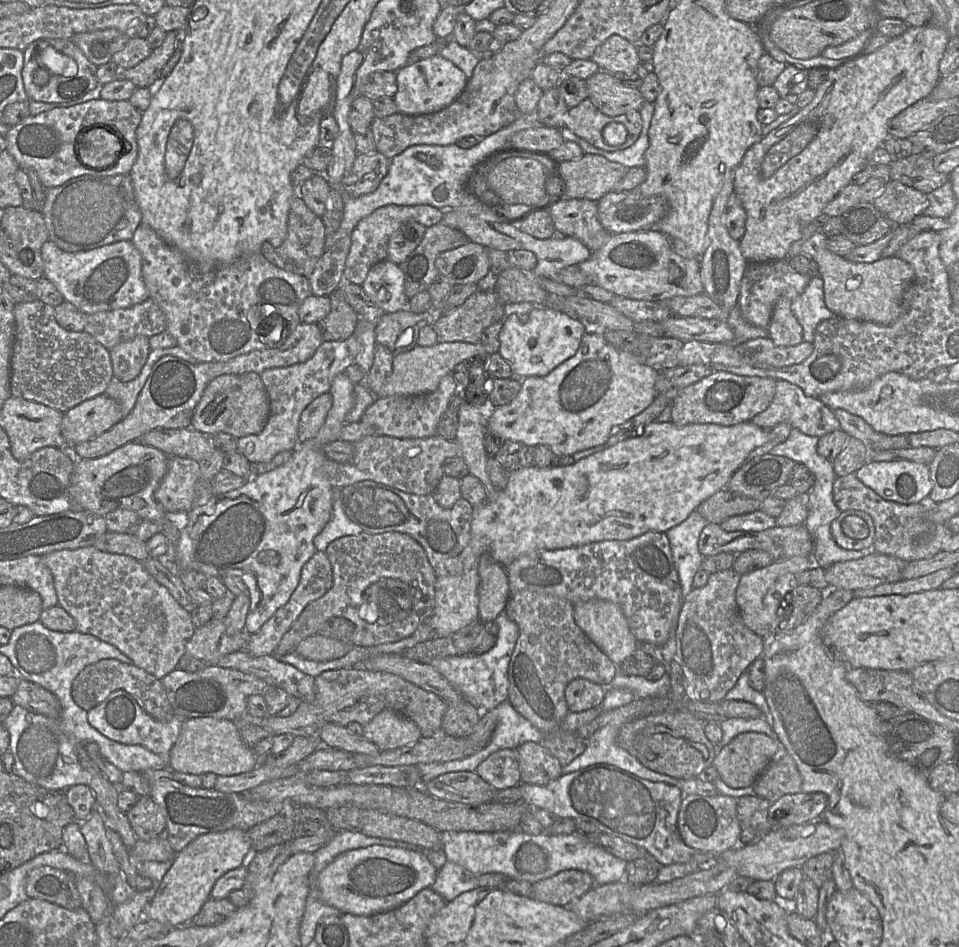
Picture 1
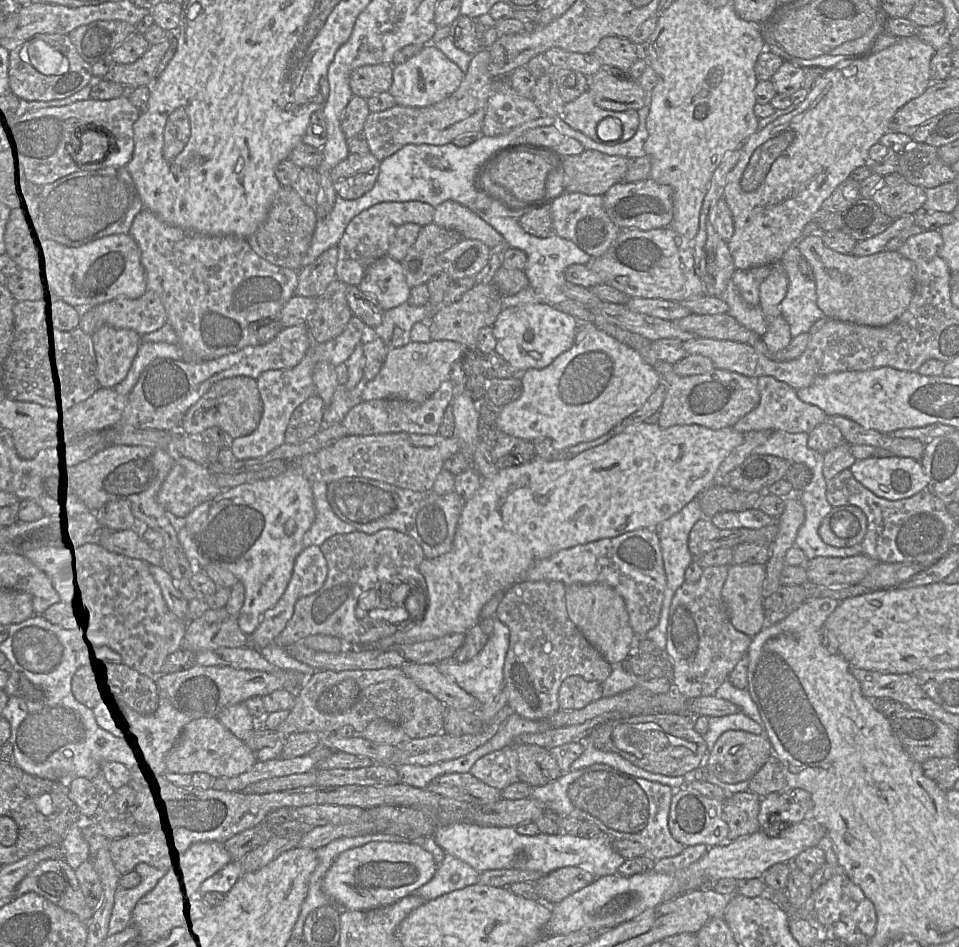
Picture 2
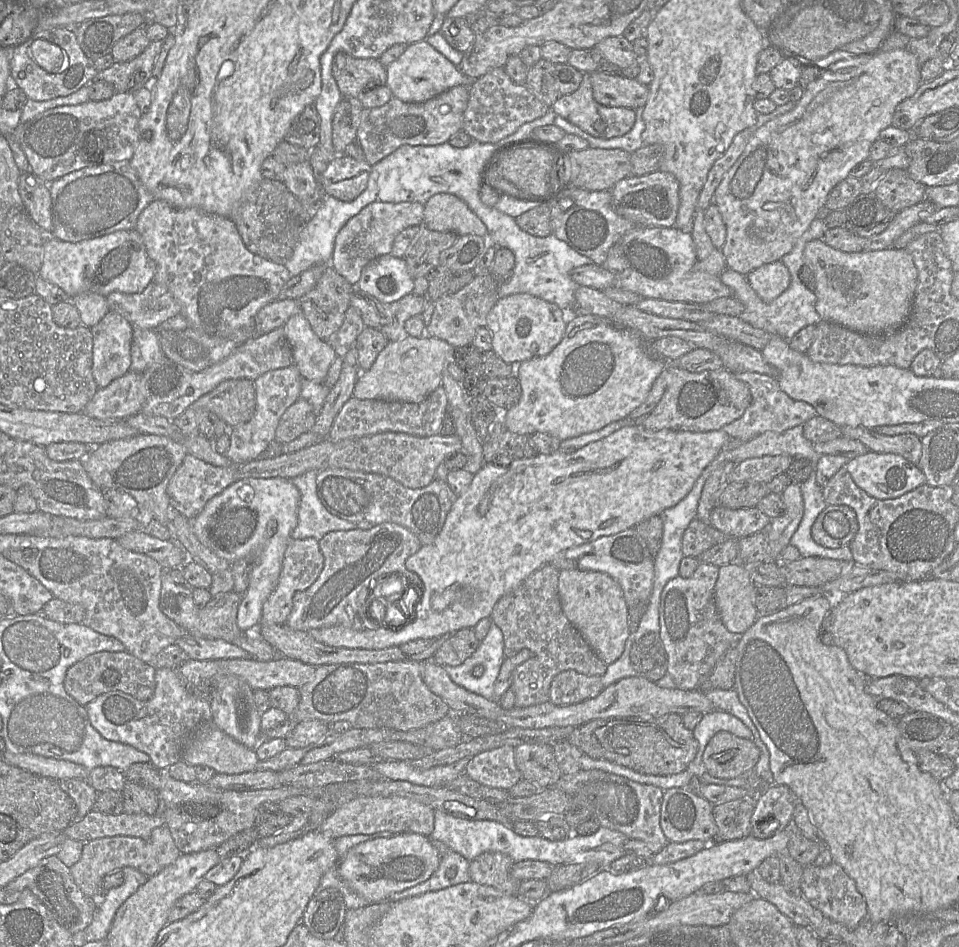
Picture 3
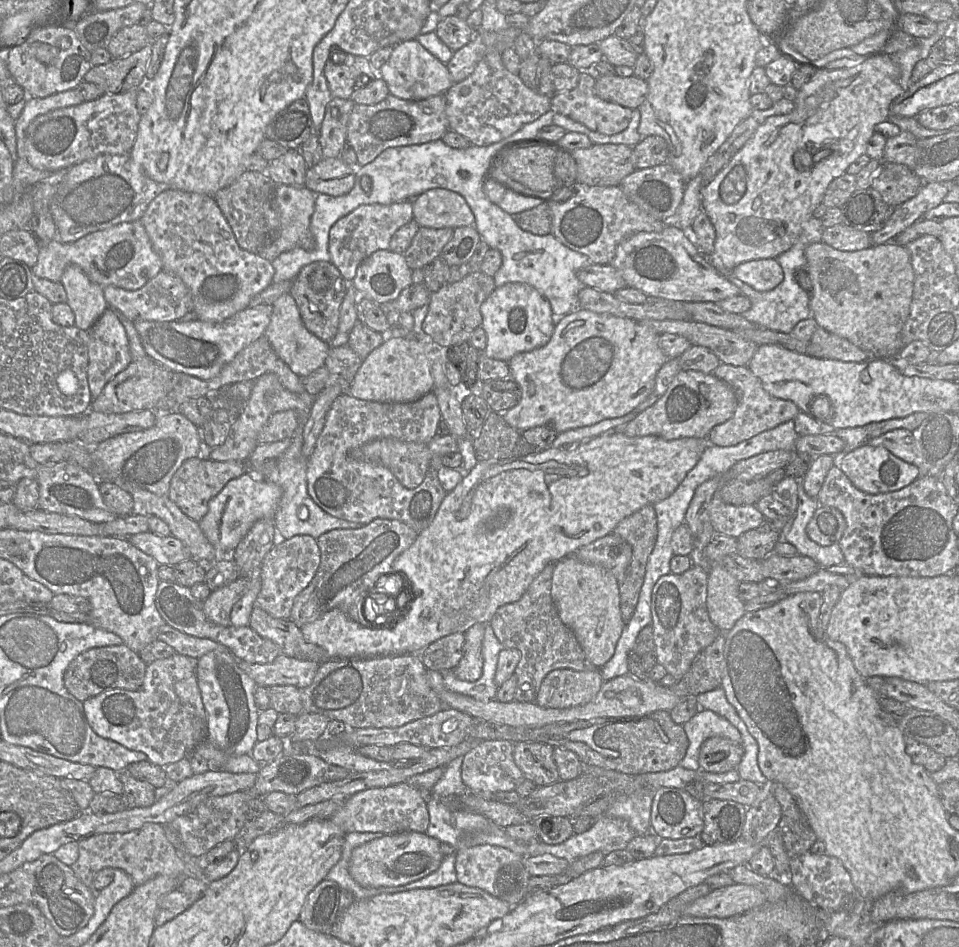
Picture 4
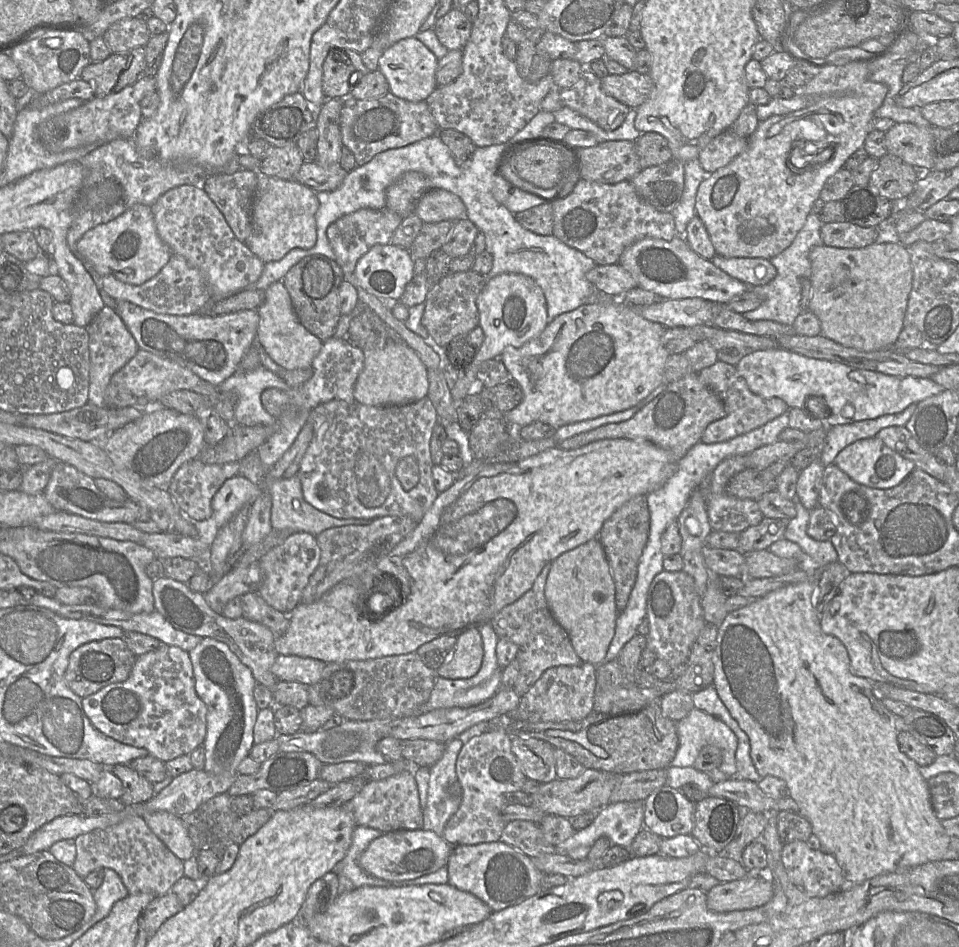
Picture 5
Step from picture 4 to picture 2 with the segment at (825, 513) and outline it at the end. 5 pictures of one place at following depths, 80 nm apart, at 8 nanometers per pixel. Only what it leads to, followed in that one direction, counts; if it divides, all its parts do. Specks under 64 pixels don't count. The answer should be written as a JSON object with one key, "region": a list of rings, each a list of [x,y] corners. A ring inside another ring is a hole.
{"region":[[[852,505],[832,507],[818,529],[824,543],[837,548],[860,545],[867,531],[867,517]]]}

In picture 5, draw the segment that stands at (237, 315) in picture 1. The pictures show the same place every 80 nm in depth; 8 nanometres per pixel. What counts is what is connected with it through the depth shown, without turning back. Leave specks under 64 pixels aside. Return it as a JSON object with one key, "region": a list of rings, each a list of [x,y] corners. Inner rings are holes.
{"region":[[[181,185],[170,189],[150,207],[158,236],[170,247],[172,254],[183,256],[191,266],[201,272],[209,287],[211,302],[226,299],[246,290],[260,278],[264,263],[235,237],[223,215],[202,187]]]}

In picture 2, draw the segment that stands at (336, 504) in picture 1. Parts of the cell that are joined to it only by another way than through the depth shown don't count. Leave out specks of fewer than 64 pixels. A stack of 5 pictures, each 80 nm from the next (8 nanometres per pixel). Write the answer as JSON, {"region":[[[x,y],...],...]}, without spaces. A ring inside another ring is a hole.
{"region":[[[312,482],[315,519],[303,536],[304,547],[321,546],[325,540],[336,534],[357,531],[356,528],[338,518],[327,500],[327,483]]]}

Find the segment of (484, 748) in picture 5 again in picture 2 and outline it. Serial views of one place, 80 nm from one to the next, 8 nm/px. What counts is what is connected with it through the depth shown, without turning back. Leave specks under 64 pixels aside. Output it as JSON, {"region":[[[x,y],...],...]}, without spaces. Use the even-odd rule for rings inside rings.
{"region":[[[508,746],[482,756],[473,764],[469,773],[500,791],[520,781],[515,746]]]}

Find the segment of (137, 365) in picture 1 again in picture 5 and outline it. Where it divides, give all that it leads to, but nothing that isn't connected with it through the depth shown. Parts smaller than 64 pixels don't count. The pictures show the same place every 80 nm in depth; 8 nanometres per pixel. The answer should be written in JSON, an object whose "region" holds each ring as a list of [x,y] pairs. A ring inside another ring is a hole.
{"region":[[[104,306],[86,327],[89,337],[90,382],[88,403],[106,407],[105,391],[111,377],[124,367],[137,353],[138,345],[113,309]]]}

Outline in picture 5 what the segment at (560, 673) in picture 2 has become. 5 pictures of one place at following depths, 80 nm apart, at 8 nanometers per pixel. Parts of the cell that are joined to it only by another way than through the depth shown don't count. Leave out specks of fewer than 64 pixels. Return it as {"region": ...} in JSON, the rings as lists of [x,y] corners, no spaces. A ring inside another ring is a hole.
{"region":[[[547,563],[535,579],[532,587],[518,600],[502,608],[490,621],[497,636],[510,640],[518,646],[516,659],[519,675],[513,689],[523,696],[549,668],[568,665],[579,666],[583,663],[575,652],[568,633],[552,616],[545,598],[545,585],[551,563]]]}

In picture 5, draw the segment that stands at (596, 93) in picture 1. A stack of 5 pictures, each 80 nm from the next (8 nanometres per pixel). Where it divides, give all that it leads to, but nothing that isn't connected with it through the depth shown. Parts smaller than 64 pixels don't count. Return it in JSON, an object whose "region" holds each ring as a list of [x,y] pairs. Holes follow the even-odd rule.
{"region":[[[631,70],[621,75],[608,74],[601,78],[601,88],[605,94],[630,109],[636,109],[650,97],[653,81],[649,74]]]}

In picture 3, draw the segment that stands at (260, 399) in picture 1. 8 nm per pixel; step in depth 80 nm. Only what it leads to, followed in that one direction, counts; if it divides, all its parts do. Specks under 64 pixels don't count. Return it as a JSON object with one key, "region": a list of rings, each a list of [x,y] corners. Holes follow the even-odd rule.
{"region":[[[231,379],[220,383],[215,389],[190,405],[173,423],[187,436],[200,435],[198,415],[209,411],[217,415],[230,427],[248,422],[256,410],[254,381]]]}

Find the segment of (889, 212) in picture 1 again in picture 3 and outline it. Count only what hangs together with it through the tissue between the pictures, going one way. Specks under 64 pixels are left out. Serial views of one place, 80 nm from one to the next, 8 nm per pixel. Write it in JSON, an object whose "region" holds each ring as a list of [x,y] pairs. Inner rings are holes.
{"region":[[[893,168],[885,172],[874,193],[885,206],[900,212],[925,200],[926,186],[912,179],[907,170]]]}

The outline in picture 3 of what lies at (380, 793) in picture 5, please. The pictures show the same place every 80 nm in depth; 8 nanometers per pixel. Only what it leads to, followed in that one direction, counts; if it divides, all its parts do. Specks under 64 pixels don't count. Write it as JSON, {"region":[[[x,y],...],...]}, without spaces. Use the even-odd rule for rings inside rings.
{"region":[[[360,796],[339,804],[337,809],[328,815],[319,830],[331,838],[350,835],[370,835],[377,832],[416,833],[429,837],[434,829],[434,810],[415,800],[399,797],[366,797]]]}

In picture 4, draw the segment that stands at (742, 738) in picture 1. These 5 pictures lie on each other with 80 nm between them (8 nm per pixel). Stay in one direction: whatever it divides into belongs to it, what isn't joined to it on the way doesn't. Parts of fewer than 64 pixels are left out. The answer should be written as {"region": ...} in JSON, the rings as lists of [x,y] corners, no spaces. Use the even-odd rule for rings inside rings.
{"region":[[[721,736],[709,738],[700,748],[700,769],[716,774],[736,770],[743,754],[744,749],[741,744]]]}

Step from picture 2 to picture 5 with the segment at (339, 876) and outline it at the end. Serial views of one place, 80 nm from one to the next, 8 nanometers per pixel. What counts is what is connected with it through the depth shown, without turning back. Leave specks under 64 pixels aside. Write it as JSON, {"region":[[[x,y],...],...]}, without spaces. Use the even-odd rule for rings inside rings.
{"region":[[[396,830],[372,840],[358,859],[359,866],[368,874],[389,881],[418,878],[445,866],[453,846],[433,831]]]}

